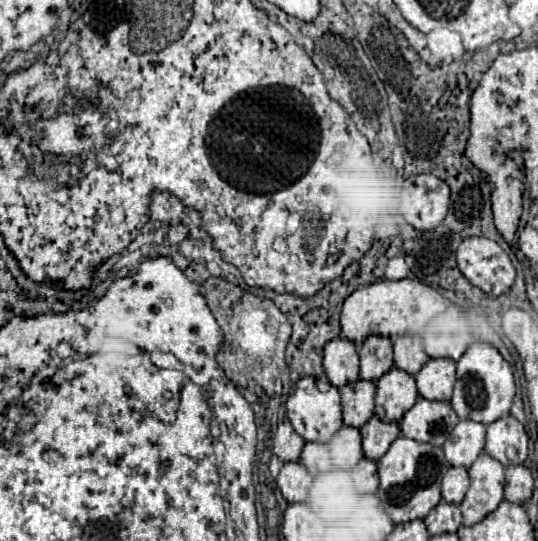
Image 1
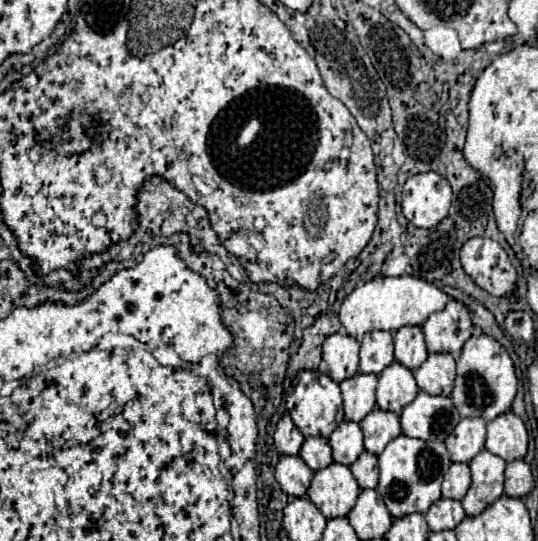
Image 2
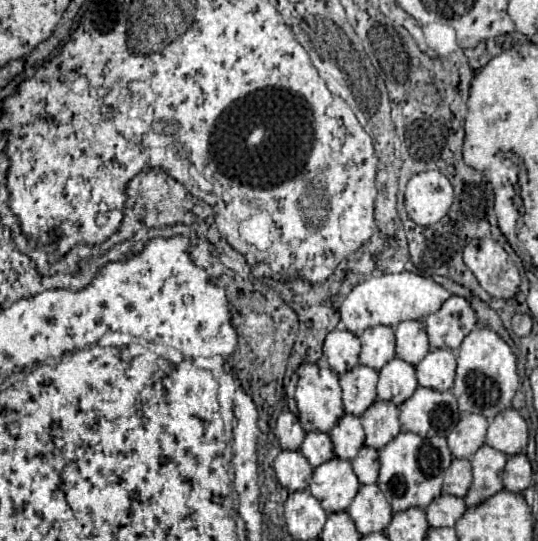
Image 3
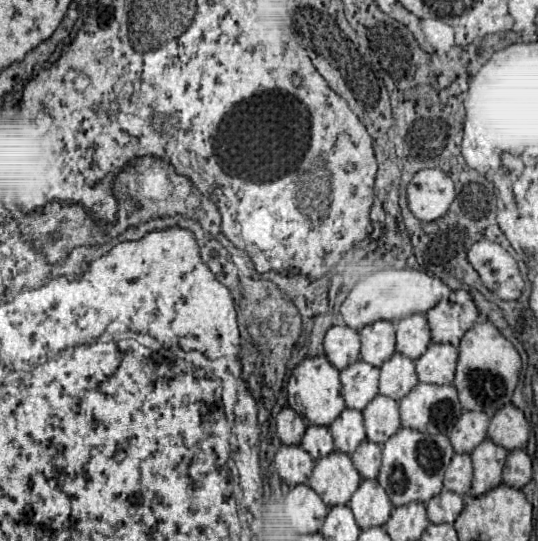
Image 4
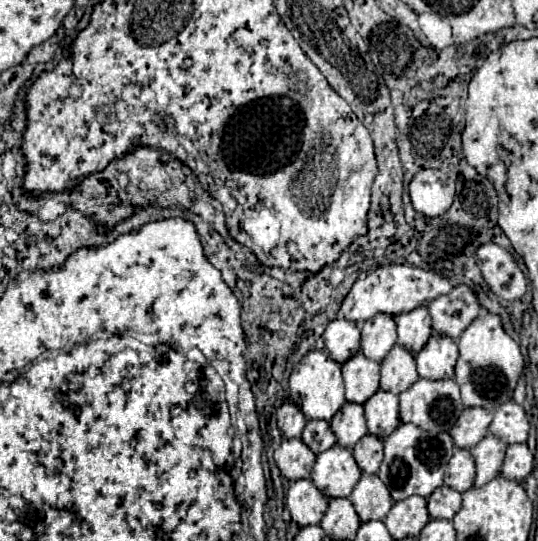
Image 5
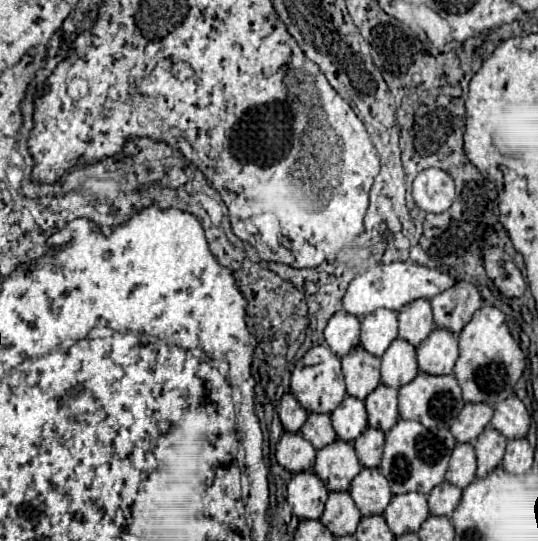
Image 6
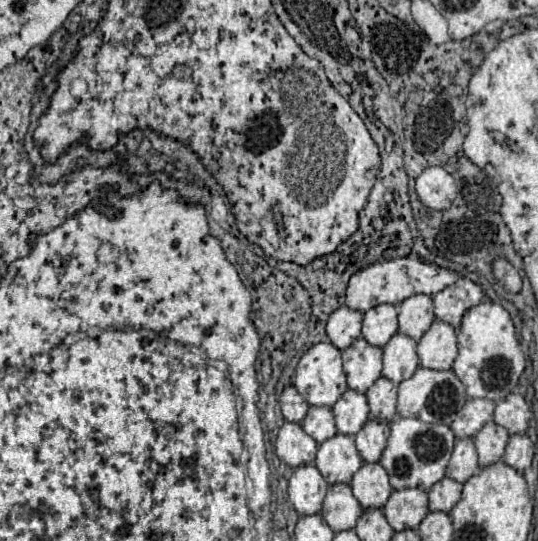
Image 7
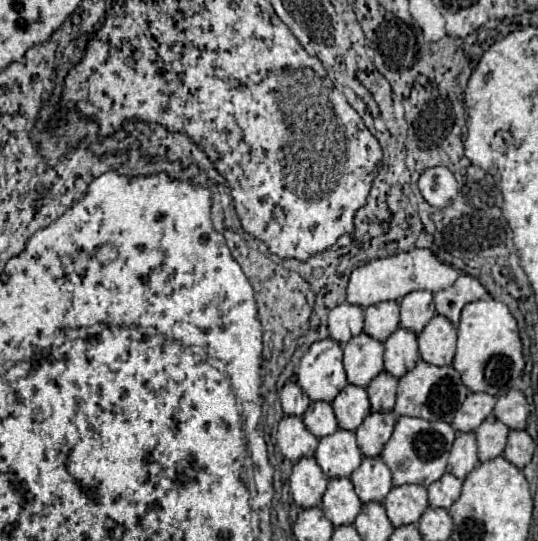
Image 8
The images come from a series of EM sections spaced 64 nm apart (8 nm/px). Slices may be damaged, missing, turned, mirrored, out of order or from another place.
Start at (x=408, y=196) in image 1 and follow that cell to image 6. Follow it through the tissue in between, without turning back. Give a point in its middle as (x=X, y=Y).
(x=434, y=191)

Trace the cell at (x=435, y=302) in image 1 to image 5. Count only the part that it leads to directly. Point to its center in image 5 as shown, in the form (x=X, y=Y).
(x=394, y=290)

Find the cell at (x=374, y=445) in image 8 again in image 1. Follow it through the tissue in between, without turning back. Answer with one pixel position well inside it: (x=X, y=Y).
(x=366, y=479)

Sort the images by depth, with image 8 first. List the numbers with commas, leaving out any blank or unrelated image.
8, 7, 6, 5, 4, 3, 2, 1

